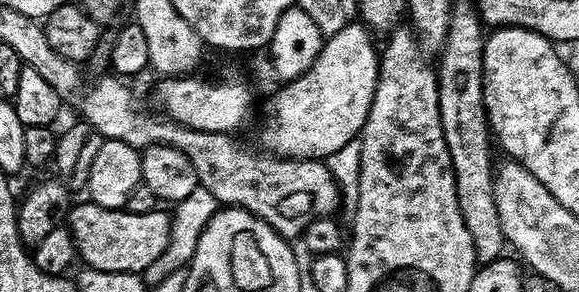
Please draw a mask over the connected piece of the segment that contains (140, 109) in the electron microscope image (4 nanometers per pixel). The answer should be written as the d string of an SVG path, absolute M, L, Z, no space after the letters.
M116 74L108 75L99 77L86 90L85 96L77 100L78 110L85 115L82 116L84 123L90 124L104 139L127 142L127 146L138 150L149 148L152 144L166 144L175 146L175 150L183 150L183 154L191 158L191 166L195 166L198 185L209 190L217 199L218 205L242 208L255 214L290 242L296 241L304 233L305 225L310 224L314 218L329 218L334 215L333 211L337 208L337 184L333 181L335 176L328 163L319 160L287 160L261 150L252 152L251 149L236 144L234 137L227 132L191 130L168 118L153 120L152 114L141 105L140 98L125 85L128 83Z

